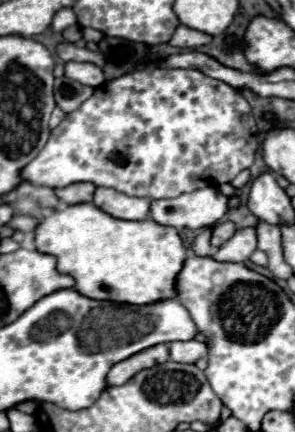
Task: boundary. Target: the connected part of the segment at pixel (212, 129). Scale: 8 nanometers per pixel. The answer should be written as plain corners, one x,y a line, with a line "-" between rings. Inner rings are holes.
136,70
98,86
92,98
88,98
78,110
66,114
64,120
50,132
50,138
40,154
22,168
20,176
34,186
48,188
92,182
94,186
108,186
128,196
148,200
174,198
208,184
230,182
240,170
252,166
256,148
258,128
250,104
226,82
214,80
200,70

